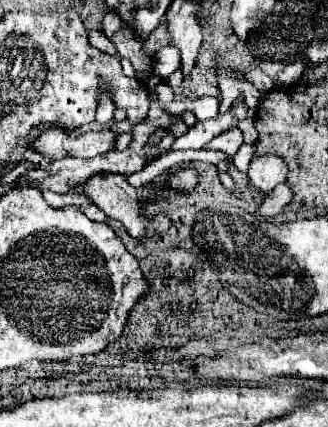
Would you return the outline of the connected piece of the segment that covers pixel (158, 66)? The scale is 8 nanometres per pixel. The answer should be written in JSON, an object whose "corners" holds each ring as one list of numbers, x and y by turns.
{"corners":[[175,46,161,48,153,58,153,74,159,78,167,78,181,66,181,56]]}

